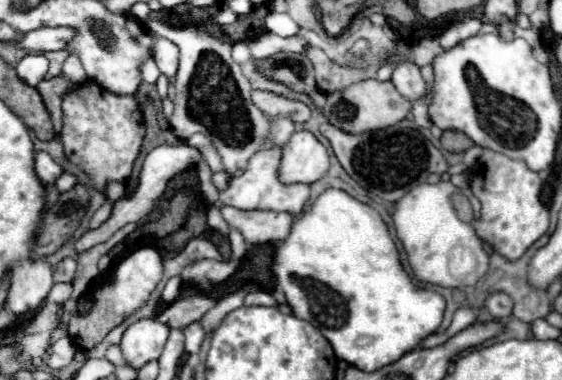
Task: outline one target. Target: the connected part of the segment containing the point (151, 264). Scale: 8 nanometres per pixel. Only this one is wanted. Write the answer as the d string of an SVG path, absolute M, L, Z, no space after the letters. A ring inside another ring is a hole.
M141 247L135 253L131 253L129 257L125 257L115 267L111 281L95 291L93 309L85 317L83 315L71 317L69 337L73 339L73 343L85 351L91 351L95 345L99 345L105 339L105 335L113 327L123 323L127 317L137 313L147 303L149 295L153 293L153 289L157 287L161 277L163 277L163 259L153 247Z

